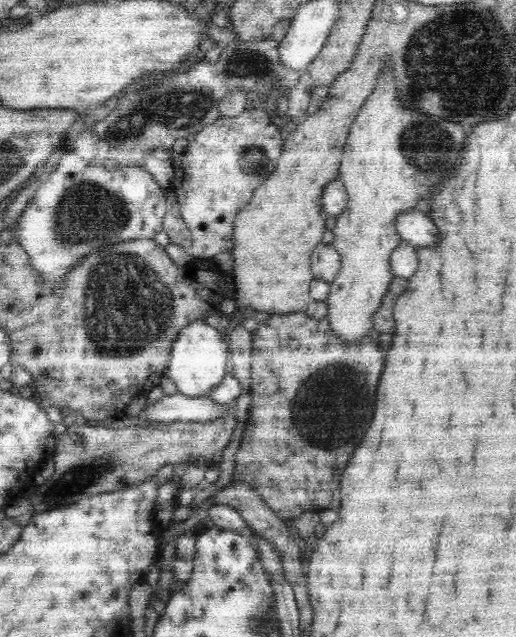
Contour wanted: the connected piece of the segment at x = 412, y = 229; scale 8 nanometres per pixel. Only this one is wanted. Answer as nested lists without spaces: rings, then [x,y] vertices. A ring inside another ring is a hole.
[[[421,211],[400,212],[396,218],[398,234],[414,248],[432,248],[438,242],[438,230],[434,222]]]

